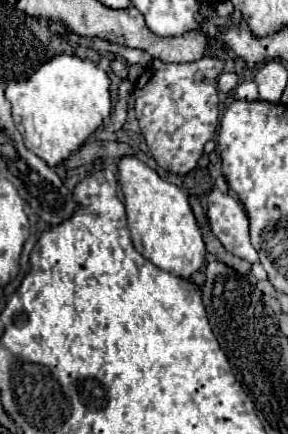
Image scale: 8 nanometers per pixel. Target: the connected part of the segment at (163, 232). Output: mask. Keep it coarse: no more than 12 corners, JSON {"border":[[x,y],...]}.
{"border":[[132,155],[118,173],[134,249],[188,279],[206,245],[186,193]]}

